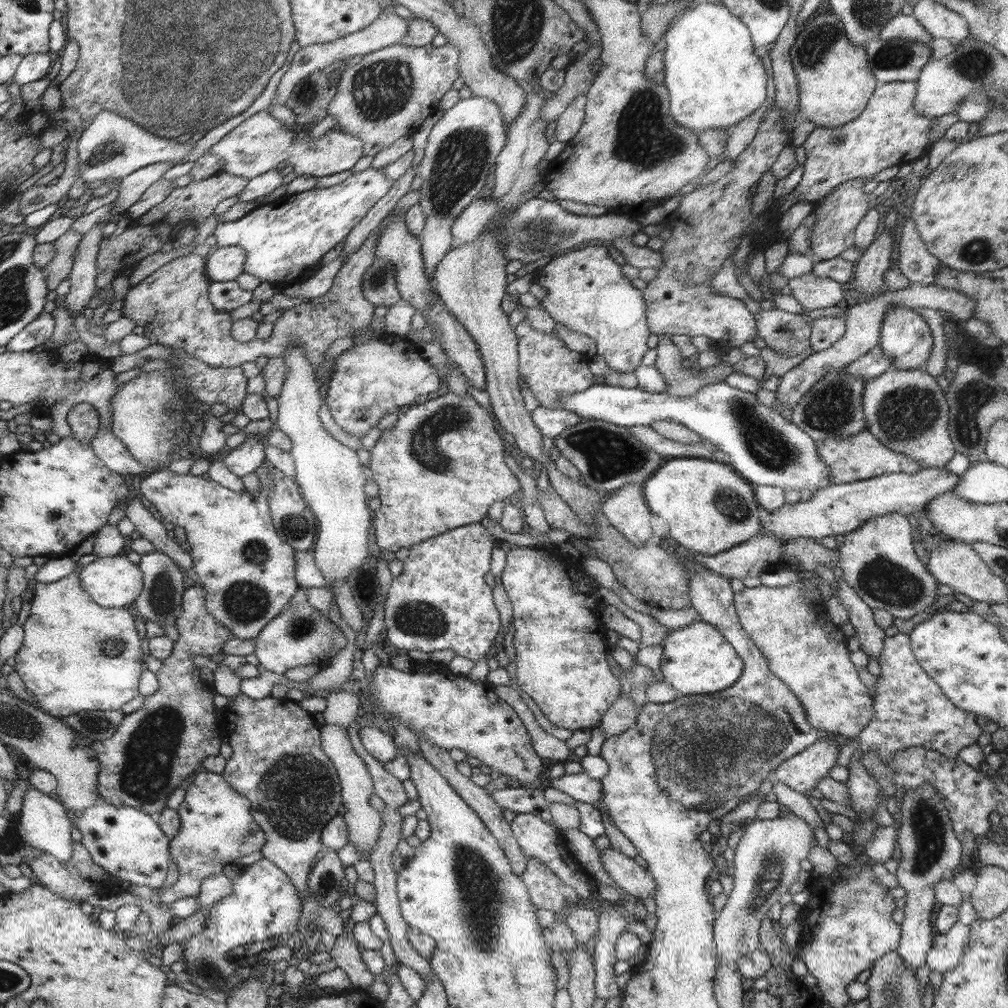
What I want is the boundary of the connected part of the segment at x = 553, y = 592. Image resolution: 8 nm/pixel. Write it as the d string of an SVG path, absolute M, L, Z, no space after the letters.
M507 546L505 548L506 566L502 570L502 586L512 603L514 626L514 650L516 650L517 684L535 702L544 716L558 728L582 730L582 728L598 727L600 718L616 702L616 692L620 694L620 682L614 678L606 659L604 634L607 632L601 620L604 602L598 594L599 586L587 581L580 574L579 566L573 561L562 560L562 574L558 572L558 564L554 570L554 561L546 558L546 554L538 558L536 548L528 546Z

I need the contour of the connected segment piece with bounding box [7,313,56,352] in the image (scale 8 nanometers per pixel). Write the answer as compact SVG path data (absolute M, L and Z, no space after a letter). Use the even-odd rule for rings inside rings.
M44 313L36 322L18 334L7 348L12 352L33 352L35 348L49 342L54 330L56 330L54 316L52 313Z

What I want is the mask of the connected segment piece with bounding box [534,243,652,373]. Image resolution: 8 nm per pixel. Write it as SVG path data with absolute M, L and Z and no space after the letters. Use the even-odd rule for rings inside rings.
M593 243L588 244L587 246L575 249L574 251L567 252L564 256L557 256L556 258L552 258L552 260L547 263L541 269L537 269L534 271L535 282L538 283L542 288L546 288L548 291L548 295L542 298L542 301L539 304L543 307L543 309L548 311L548 314L556 321L560 322L568 328L568 330L572 330L572 332L578 332L578 334L586 334L596 342L597 346L597 355L601 356L604 360L604 364L607 364L612 370L621 373L633 373L643 362L643 356L647 353L648 346L646 346L646 342L648 342L648 338L652 336L650 334L650 326L646 326L646 313L647 306L644 306L644 298L642 298L642 292L638 290L638 288L634 288L632 286L632 282L622 274L622 265L616 264L612 258L610 258L610 254L608 254L608 244L601 243Z

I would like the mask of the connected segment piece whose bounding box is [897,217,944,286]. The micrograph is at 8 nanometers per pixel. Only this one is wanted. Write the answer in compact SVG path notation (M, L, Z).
M912 217L904 220L898 254L900 257L897 267L911 283L924 286L934 284L937 270L944 265L926 248Z

